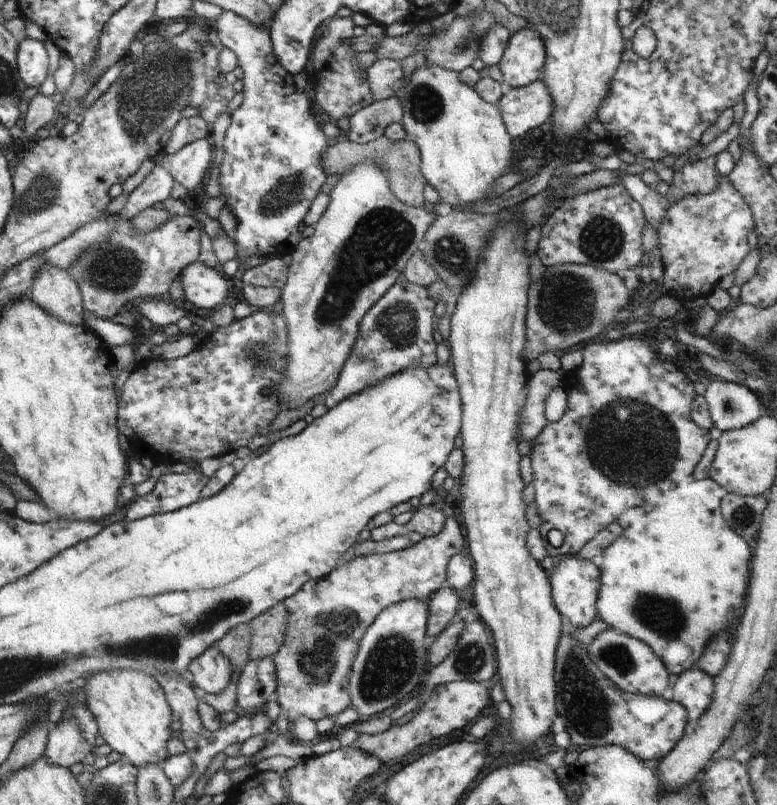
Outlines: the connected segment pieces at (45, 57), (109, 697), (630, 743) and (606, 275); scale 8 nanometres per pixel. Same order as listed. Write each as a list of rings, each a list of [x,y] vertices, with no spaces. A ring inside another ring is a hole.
[[[26,38],[19,41],[17,70],[26,86],[39,87],[47,78],[49,54],[45,44],[36,39]]]
[[[118,669],[110,670],[110,672],[94,672],[90,676],[84,676],[84,686],[86,692],[86,706],[88,712],[92,712],[98,732],[100,736],[106,740],[106,744],[113,751],[120,752],[122,756],[126,756],[135,767],[146,766],[146,764],[154,764],[154,766],[162,766],[169,758],[167,753],[168,742],[172,738],[170,734],[173,730],[170,728],[172,724],[172,710],[168,706],[166,695],[156,679],[144,672],[138,670]]]
[[[563,628],[558,644],[554,681],[556,686],[557,716],[564,720],[566,731],[578,746],[598,747],[618,745],[630,751],[642,761],[663,759],[682,738],[687,730],[687,711],[678,702],[663,697],[632,695],[617,688],[589,658],[588,650],[573,642],[567,629]]]
[[[564,264],[546,267],[544,278],[532,284],[527,294],[526,344],[522,358],[528,363],[552,351],[559,353],[613,327],[622,308],[630,306],[630,290],[617,273],[591,265]]]

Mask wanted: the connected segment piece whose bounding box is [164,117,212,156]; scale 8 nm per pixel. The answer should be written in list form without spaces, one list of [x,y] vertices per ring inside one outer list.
[[[202,117],[182,118],[172,129],[170,140],[164,147],[166,156],[176,154],[184,146],[198,139],[210,138],[212,127]]]

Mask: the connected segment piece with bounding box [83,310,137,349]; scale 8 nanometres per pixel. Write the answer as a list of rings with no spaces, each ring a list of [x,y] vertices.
[[[86,310],[83,312],[83,319],[86,326],[90,328],[90,332],[100,337],[108,349],[137,344],[134,333],[125,326],[113,323],[109,319],[98,318]]]

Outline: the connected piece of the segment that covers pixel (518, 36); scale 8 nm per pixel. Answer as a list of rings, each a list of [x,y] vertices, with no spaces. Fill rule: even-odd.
[[[534,26],[522,28],[516,34],[511,34],[510,40],[502,55],[502,60],[497,64],[504,75],[504,82],[512,88],[522,88],[543,78],[544,64],[546,61],[545,45],[540,34],[534,30]]]

